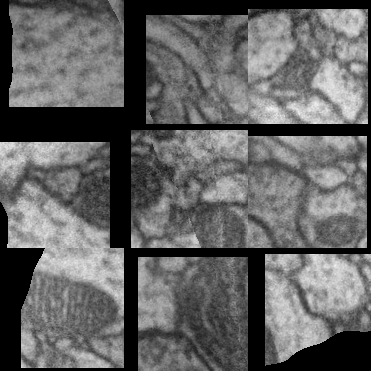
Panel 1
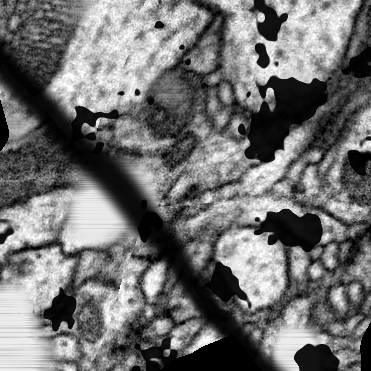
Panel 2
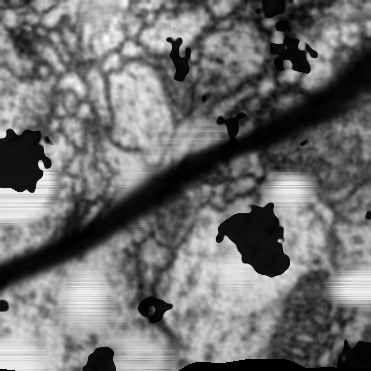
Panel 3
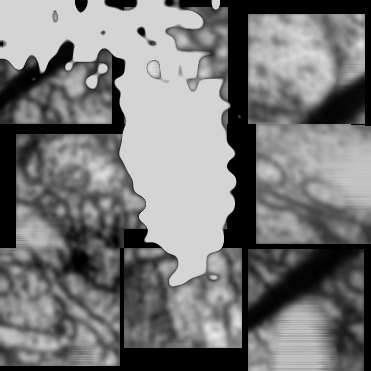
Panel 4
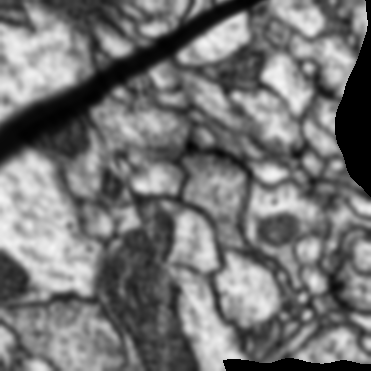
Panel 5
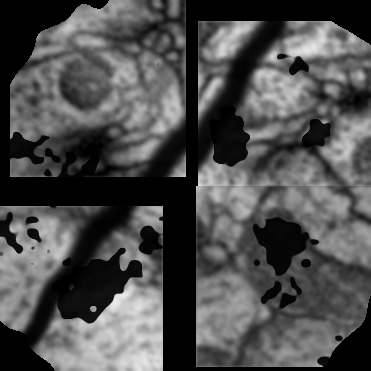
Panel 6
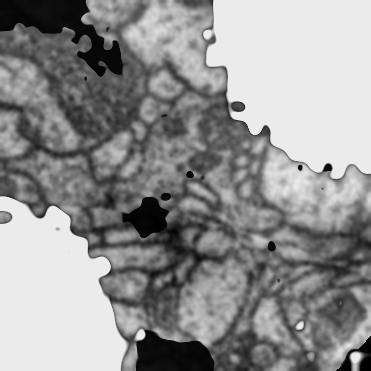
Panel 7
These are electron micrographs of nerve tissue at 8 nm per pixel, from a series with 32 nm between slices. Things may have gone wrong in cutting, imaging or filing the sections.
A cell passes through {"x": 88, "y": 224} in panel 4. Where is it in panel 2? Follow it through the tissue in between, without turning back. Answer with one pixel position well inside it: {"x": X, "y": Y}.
{"x": 61, "y": 348}

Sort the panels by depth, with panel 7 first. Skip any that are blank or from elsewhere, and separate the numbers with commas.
7, 1, 5, 2, 6, 3, 4

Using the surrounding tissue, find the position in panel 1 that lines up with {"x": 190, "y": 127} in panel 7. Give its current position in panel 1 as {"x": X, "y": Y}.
{"x": 165, "y": 206}

